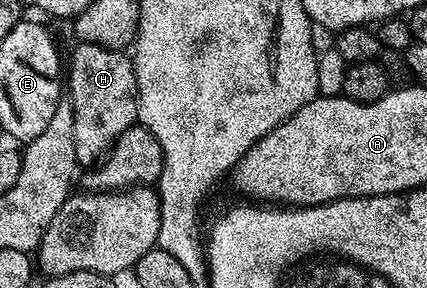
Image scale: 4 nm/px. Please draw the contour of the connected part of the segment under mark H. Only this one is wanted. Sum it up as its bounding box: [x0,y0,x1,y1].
[66,42,138,168]

